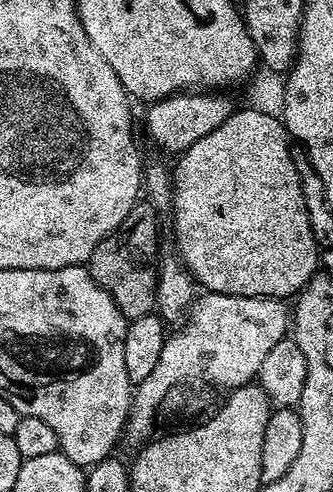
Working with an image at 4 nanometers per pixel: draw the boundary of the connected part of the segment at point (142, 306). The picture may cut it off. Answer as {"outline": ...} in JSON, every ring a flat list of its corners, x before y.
{"outline":[[148,202,135,204,128,218,97,244,86,263,90,276,112,298,127,321,149,315,157,303,158,222,157,211]]}

